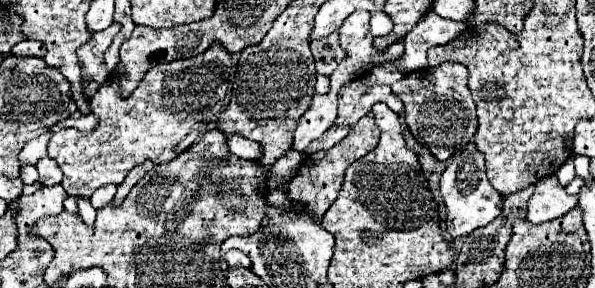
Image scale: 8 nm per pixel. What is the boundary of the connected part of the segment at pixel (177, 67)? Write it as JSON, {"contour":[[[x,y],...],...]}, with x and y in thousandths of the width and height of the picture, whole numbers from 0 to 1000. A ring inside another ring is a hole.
{"contour":[[[361,153],[328,201],[257,229],[213,347],[200,333],[197,292],[176,285],[150,347],[153,389],[166,410],[160,458],[139,472],[126,444],[106,444],[82,486],[79,535],[106,590],[103,646],[109,667],[129,688],[153,688],[170,646],[203,639],[217,583],[244,556],[274,569],[301,542],[334,486],[348,424],[375,382],[388,236],[388,188]]]}

